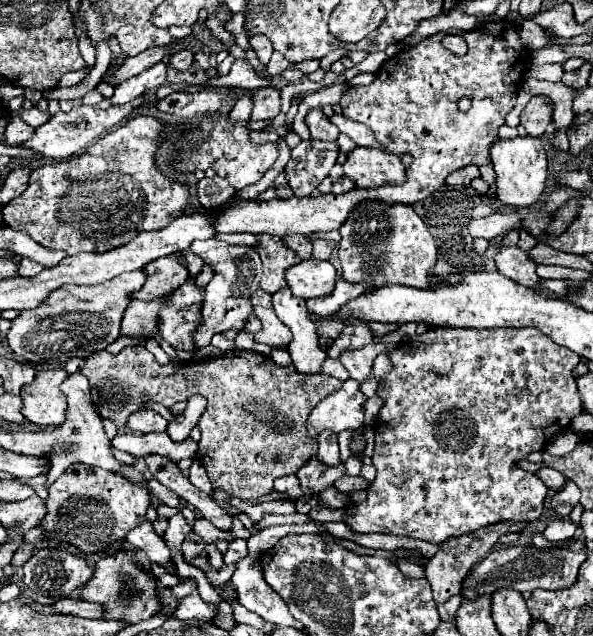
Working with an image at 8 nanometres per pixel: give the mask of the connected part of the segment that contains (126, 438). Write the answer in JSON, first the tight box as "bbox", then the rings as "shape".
{"bbox":[111,432,197,462],"shape":[[[121,432],[111,440],[111,446],[115,450],[133,454],[133,456],[149,456],[159,454],[165,456],[171,462],[179,462],[181,458],[191,458],[197,452],[197,444],[189,438],[187,442],[171,442],[167,434],[133,434],[133,432]]]}

